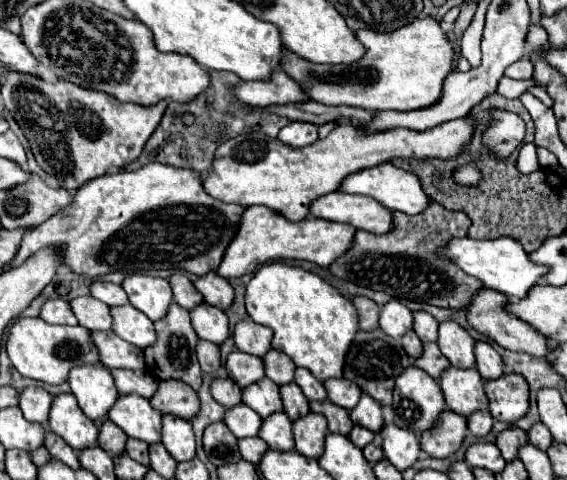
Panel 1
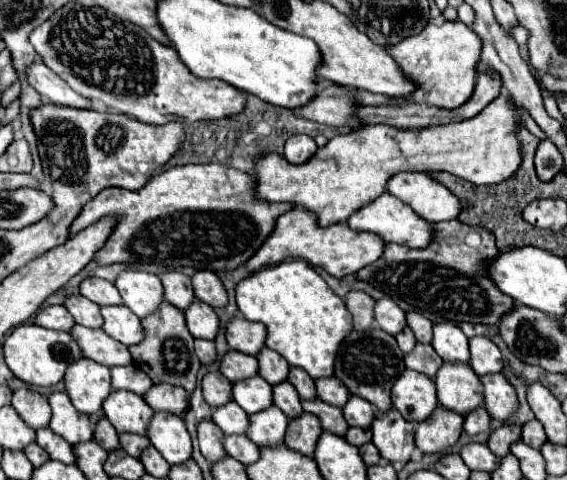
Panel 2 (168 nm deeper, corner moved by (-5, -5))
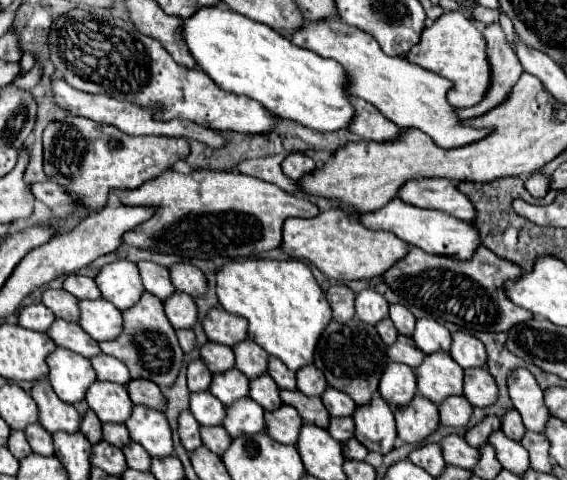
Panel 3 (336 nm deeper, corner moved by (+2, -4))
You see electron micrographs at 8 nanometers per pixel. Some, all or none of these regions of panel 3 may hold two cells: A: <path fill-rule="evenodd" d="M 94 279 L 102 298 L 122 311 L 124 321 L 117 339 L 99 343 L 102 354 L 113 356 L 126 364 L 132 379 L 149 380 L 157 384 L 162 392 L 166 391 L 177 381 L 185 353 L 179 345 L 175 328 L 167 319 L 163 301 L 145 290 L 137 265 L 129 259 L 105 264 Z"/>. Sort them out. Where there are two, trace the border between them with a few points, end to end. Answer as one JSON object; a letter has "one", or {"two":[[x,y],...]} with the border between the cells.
{"A":{"two":[[145,290],[135,303],[122,311]]}}

